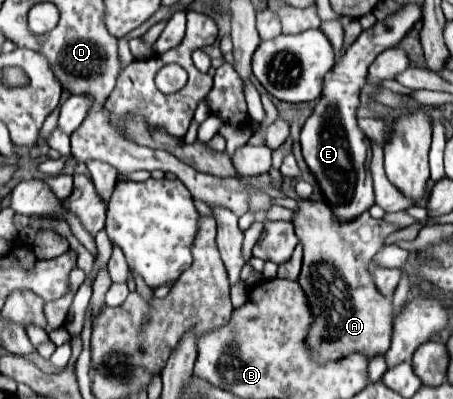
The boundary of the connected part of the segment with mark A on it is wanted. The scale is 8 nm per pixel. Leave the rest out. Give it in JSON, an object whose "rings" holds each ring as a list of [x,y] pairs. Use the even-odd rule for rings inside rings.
{"rings":[[[299,201],[293,225],[303,243],[303,269],[297,281],[315,315],[307,337],[313,357],[317,361],[337,361],[353,351],[367,357],[385,353],[391,341],[393,305],[391,297],[383,297],[375,289],[371,259],[383,247],[385,235],[397,229],[373,219],[369,211],[355,217],[355,221],[339,221],[325,201]],[[321,339],[329,341],[329,347],[321,347]]]}

